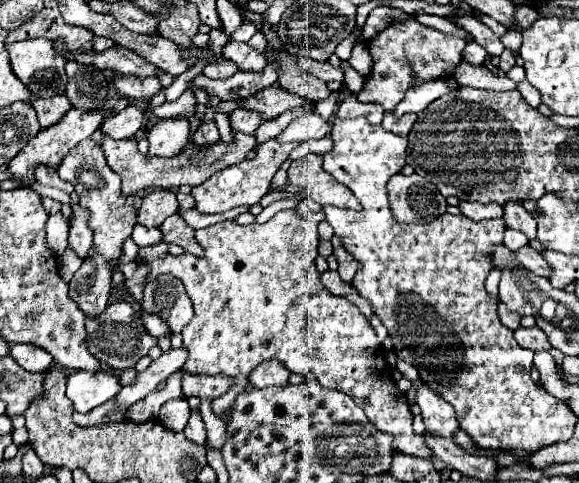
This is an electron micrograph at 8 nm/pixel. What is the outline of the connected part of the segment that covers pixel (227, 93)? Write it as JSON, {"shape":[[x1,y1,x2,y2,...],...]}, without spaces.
{"shape":[[271,64,265,66,263,72,259,74,249,74,249,72,237,72,227,80,209,80,207,76,199,74,193,78,193,84,201,90,209,90,209,92,217,92,219,98,225,100,237,100,237,98,247,98,253,96,255,92,271,86,277,82,277,68,273,68]]}

